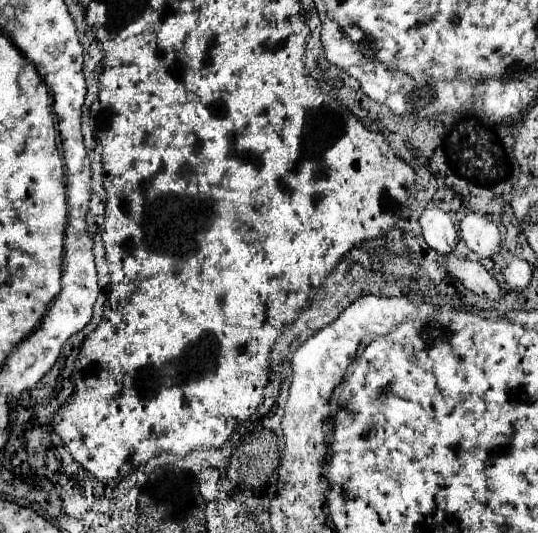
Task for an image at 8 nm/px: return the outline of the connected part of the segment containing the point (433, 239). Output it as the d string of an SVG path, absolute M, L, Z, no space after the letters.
M426 207L420 217L418 217L418 223L422 227L422 235L426 239L426 243L442 253L442 255L448 255L454 251L456 247L456 237L458 237L458 229L456 225L452 223L450 215L444 213L442 209L436 209L436 207Z

